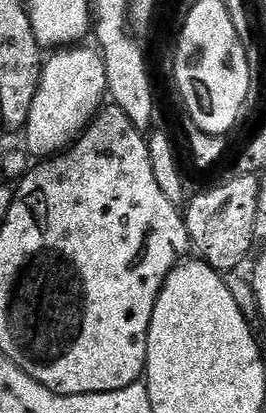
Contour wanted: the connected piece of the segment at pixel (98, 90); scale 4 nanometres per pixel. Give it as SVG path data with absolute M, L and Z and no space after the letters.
M66 47L45 58L40 87L32 103L28 123L24 126L26 149L32 156L38 157L34 159L49 159L69 149L86 132L86 126L98 116L107 100L106 64L102 62L101 56L93 48L92 50L82 48L86 47Z

